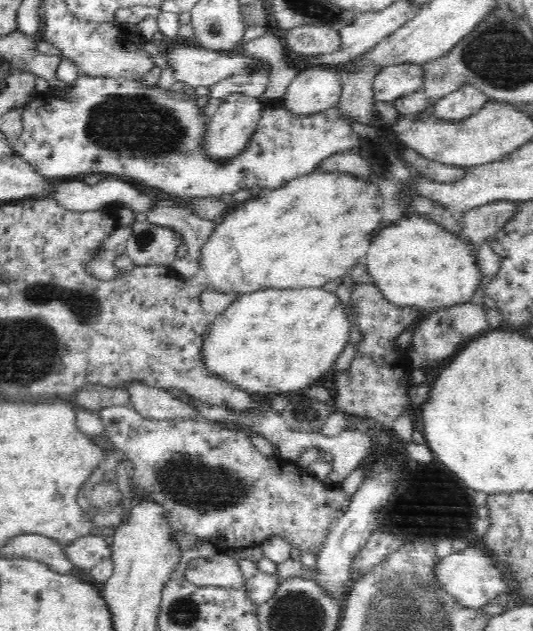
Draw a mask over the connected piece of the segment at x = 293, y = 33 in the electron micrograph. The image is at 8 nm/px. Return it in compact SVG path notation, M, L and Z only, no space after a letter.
M323 23L290 27L276 33L285 49L303 55L329 53L340 44L338 31Z

